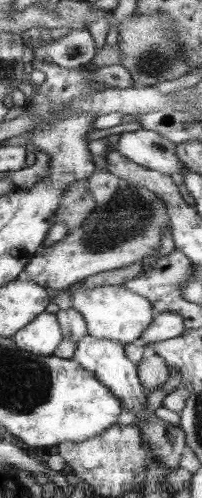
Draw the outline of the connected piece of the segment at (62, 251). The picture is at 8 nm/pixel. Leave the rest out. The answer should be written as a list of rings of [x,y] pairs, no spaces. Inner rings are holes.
[[[97,168],[88,178],[89,192],[98,206],[85,223],[52,244],[41,247],[39,255],[30,260],[23,274],[55,292],[82,283],[87,276],[140,263],[160,246],[162,228],[169,226],[168,204],[148,189],[132,187],[122,178]]]

